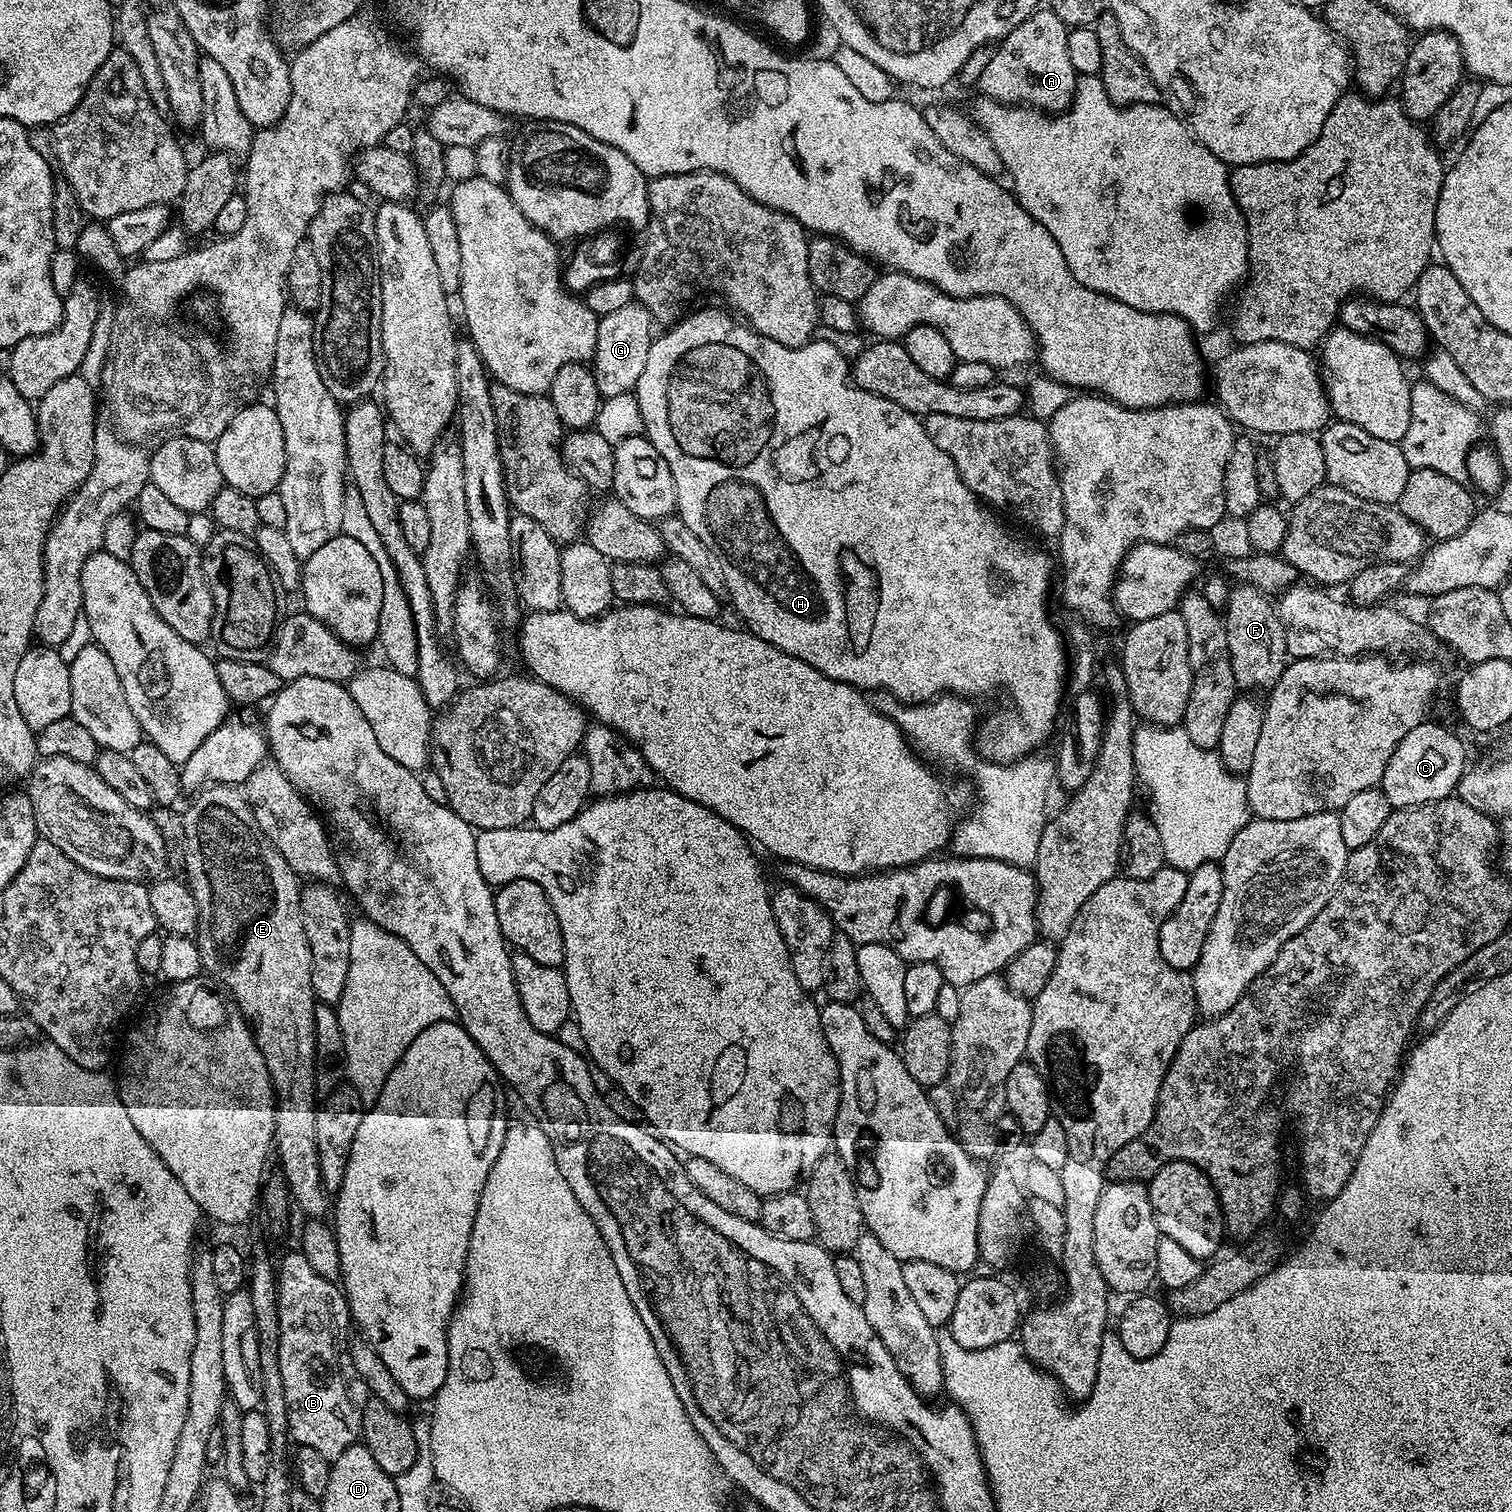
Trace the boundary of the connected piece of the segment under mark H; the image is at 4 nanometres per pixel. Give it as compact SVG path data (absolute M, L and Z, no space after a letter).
M723 307L720 308L704 308L701 312L689 311L687 315L677 320L667 330L661 331L664 333L661 336L659 333L653 339L650 354L646 354L646 367L642 369L642 378L638 378L634 391L638 410L642 414L642 422L644 423L643 435L647 436L654 446L654 450L658 450L658 454L662 454L662 458L666 458L666 466L670 466L670 474L674 478L678 514L682 518L682 522L686 522L686 526L690 526L690 530L694 530L694 534L698 534L698 538L702 538L702 542L706 542L706 546L710 546L710 550L718 558L718 563L722 566L722 574L726 578L728 600L736 607L737 614L744 619L743 627L758 638L770 642L780 652L790 654L794 658L814 666L814 670L826 674L826 678L846 682L861 690L883 690L907 704L923 704L925 700L930 700L933 696L941 694L977 698L976 696L988 696L991 692L1005 692L1012 699L1012 709L1009 712L1000 712L990 717L985 724L983 721L979 725L979 755L994 764L1012 764L1024 756L1031 756L1037 750L1043 749L1040 747L1047 742L1048 735L1051 734L1052 727L1056 724L1056 715L1060 712L1060 699L1064 696L1064 684L1066 688L1066 677L1070 672L1070 656L1067 651L1064 653L1064 640L1060 637L1059 630L1052 625L1051 618L1048 617L1048 587L1052 584L1053 561L1052 564L1048 561L1048 556L1042 549L1035 548L1034 545L1027 544L1026 541L1012 536L1011 530L999 520L1001 517L979 496L973 494L970 486L966 486L966 482L958 474L950 454L946 454L942 450L938 450L938 446L934 446L934 442L926 434L924 421L921 417L910 414L910 410L902 410L902 406L898 406L898 402L890 402L890 398L870 394L851 383L849 357L844 357L830 341L813 338L800 348L787 348L782 346L782 342L774 342L770 338L759 336L747 324L737 319L731 311L725 310Z

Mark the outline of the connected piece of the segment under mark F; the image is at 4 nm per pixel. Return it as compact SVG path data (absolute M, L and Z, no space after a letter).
M1240 582L1231 589L1222 615L1226 646L1230 646L1230 666L1234 670L1237 689L1244 694L1255 693L1255 688L1272 689L1290 663L1286 634L1280 616L1276 613L1275 603L1265 593L1259 592L1253 584Z

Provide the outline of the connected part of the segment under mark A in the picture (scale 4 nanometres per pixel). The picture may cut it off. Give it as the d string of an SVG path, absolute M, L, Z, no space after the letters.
M1041 6L1026 18L1010 34L1005 36L992 48L992 57L987 64L986 70L982 70L978 88L987 99L996 100L1000 104L1010 104L1013 106L1027 106L1035 108L1041 112L1049 114L1059 114L1069 108L1076 93L1076 81L1078 74L1070 62L1068 51L1066 50L1066 38L1069 27L1054 14L1051 8Z

